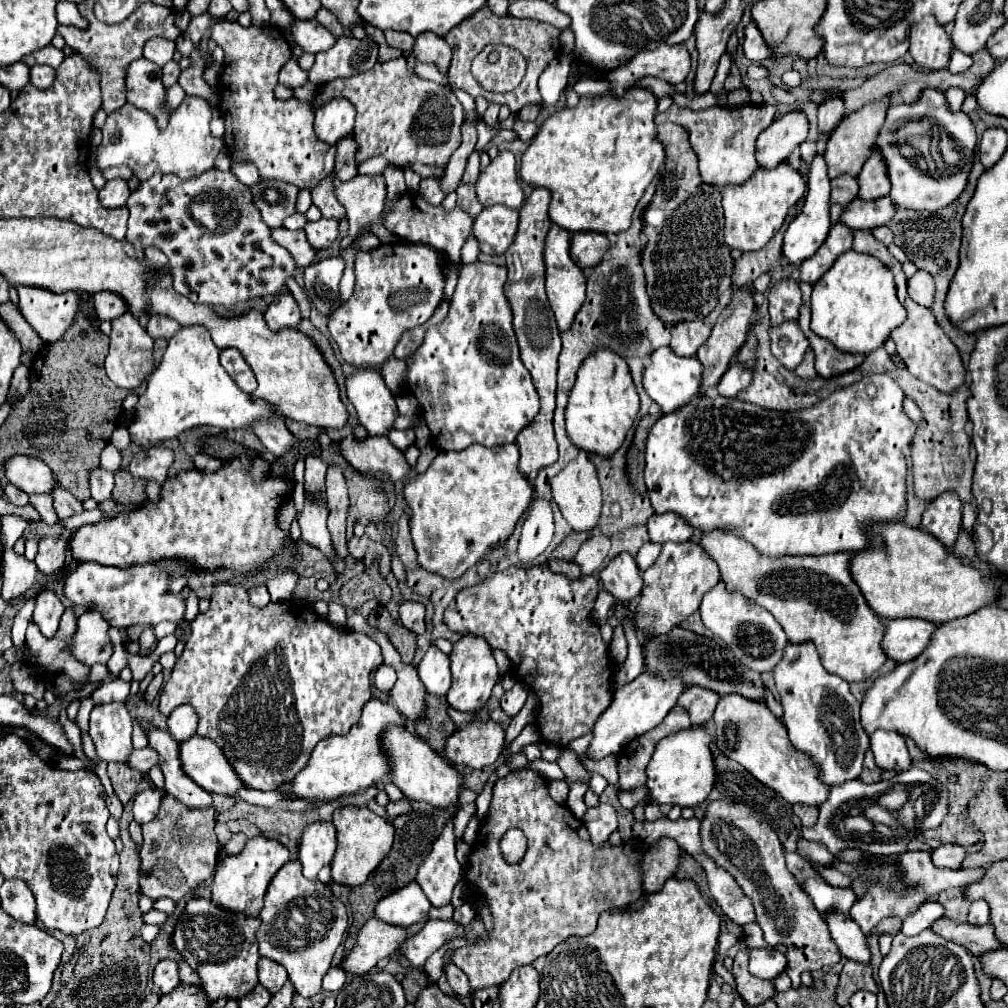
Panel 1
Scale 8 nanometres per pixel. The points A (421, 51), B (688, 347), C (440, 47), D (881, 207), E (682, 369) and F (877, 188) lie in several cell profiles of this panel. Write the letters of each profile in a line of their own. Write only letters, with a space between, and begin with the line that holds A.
A C
B
D
E
F

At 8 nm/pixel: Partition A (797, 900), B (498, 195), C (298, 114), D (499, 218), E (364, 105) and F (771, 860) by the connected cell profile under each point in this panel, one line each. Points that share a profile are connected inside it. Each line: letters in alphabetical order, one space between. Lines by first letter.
A F
B
C
D
E

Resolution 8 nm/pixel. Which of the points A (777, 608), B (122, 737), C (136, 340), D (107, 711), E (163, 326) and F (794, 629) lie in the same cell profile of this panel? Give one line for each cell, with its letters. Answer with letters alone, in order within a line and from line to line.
A F
B D
C
E

